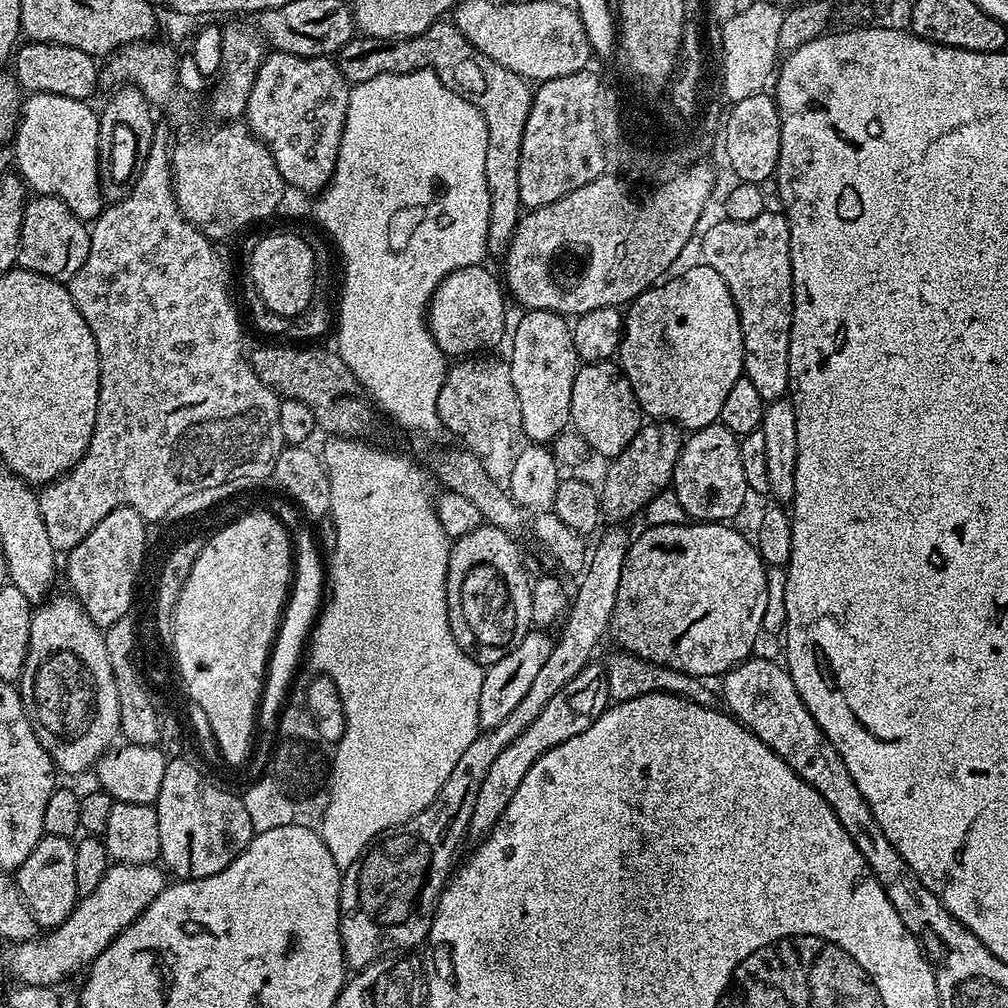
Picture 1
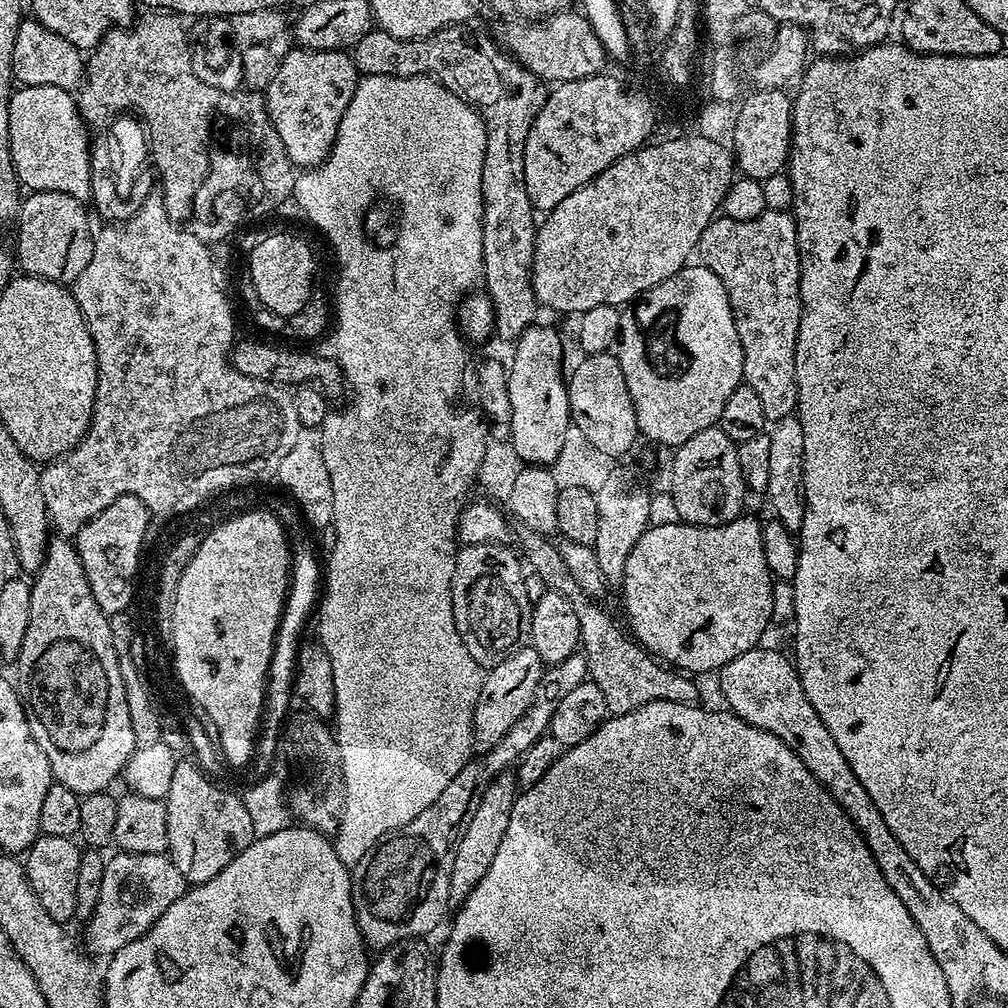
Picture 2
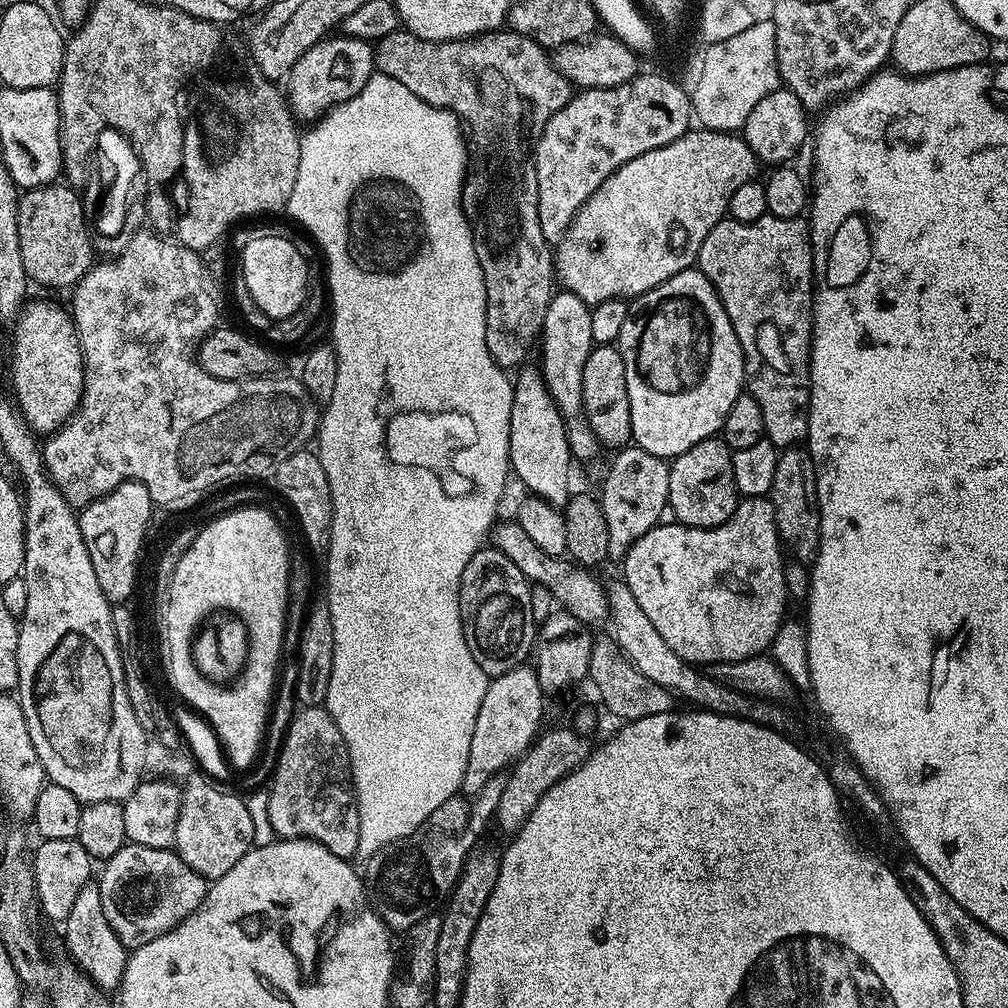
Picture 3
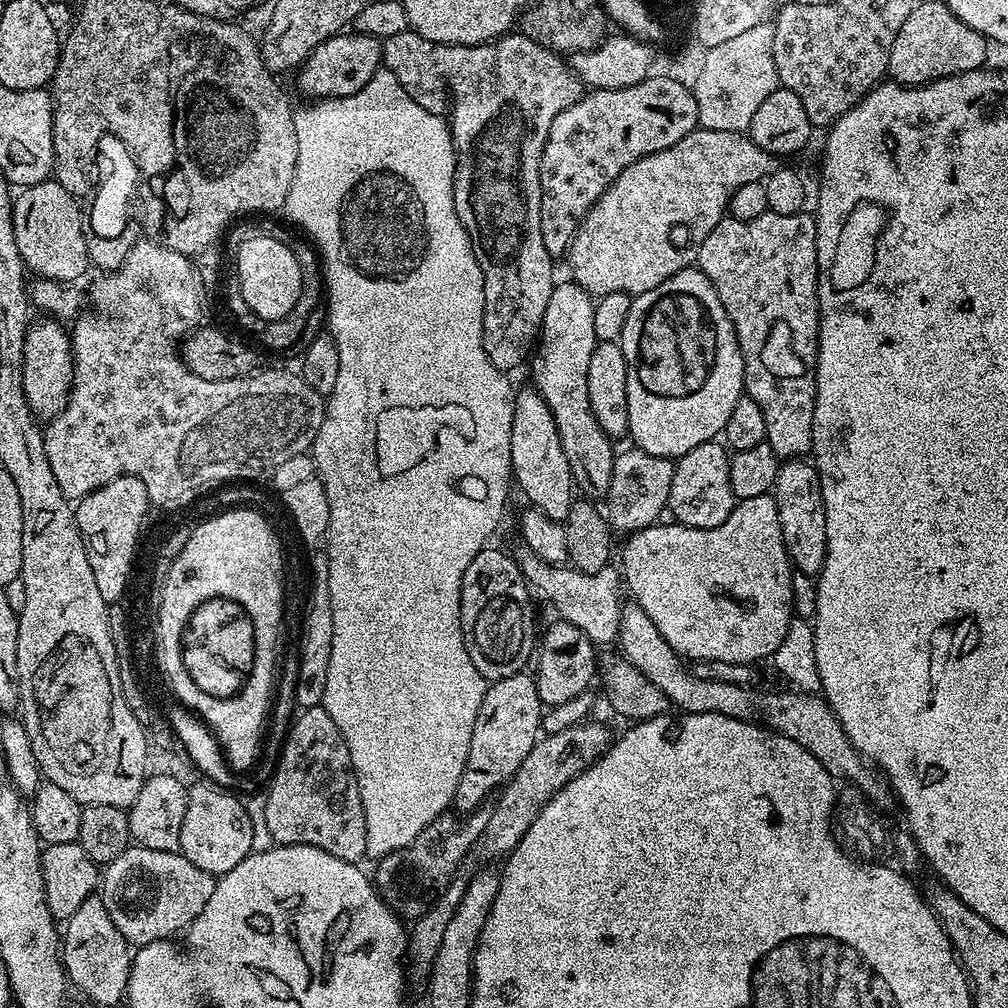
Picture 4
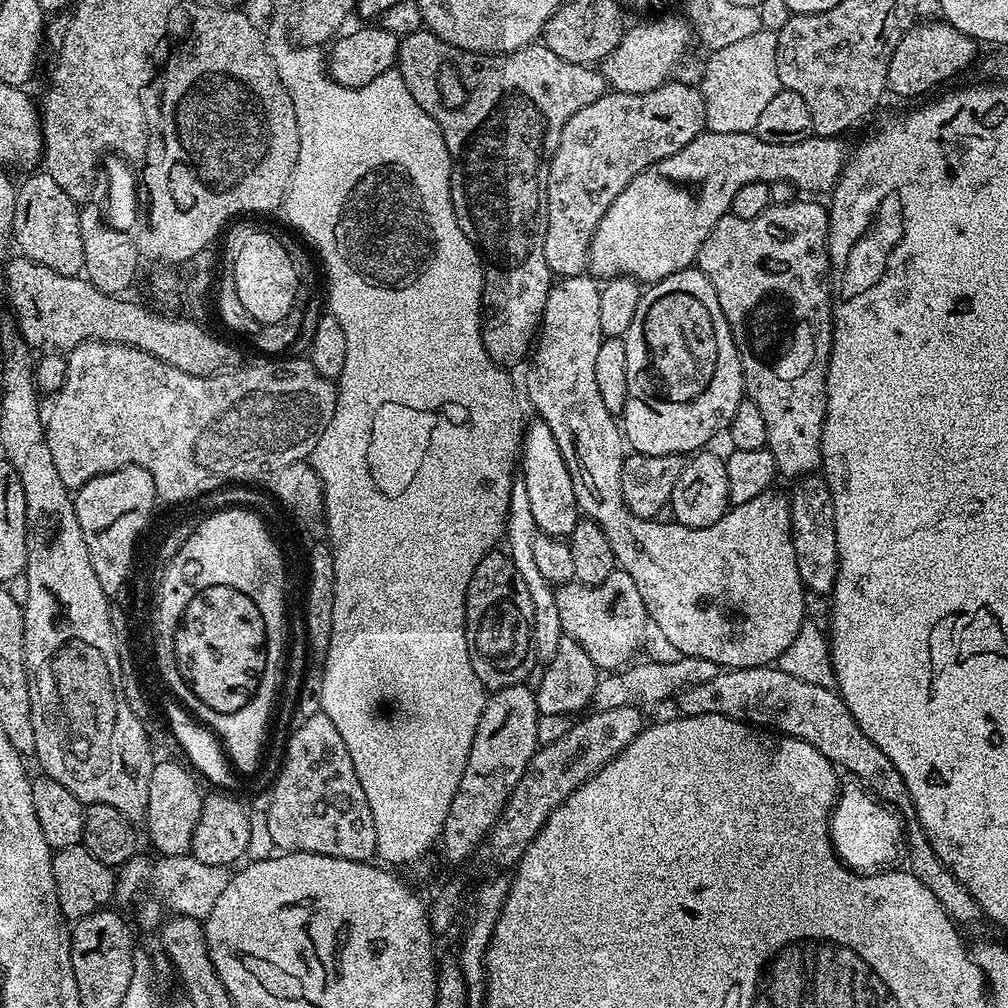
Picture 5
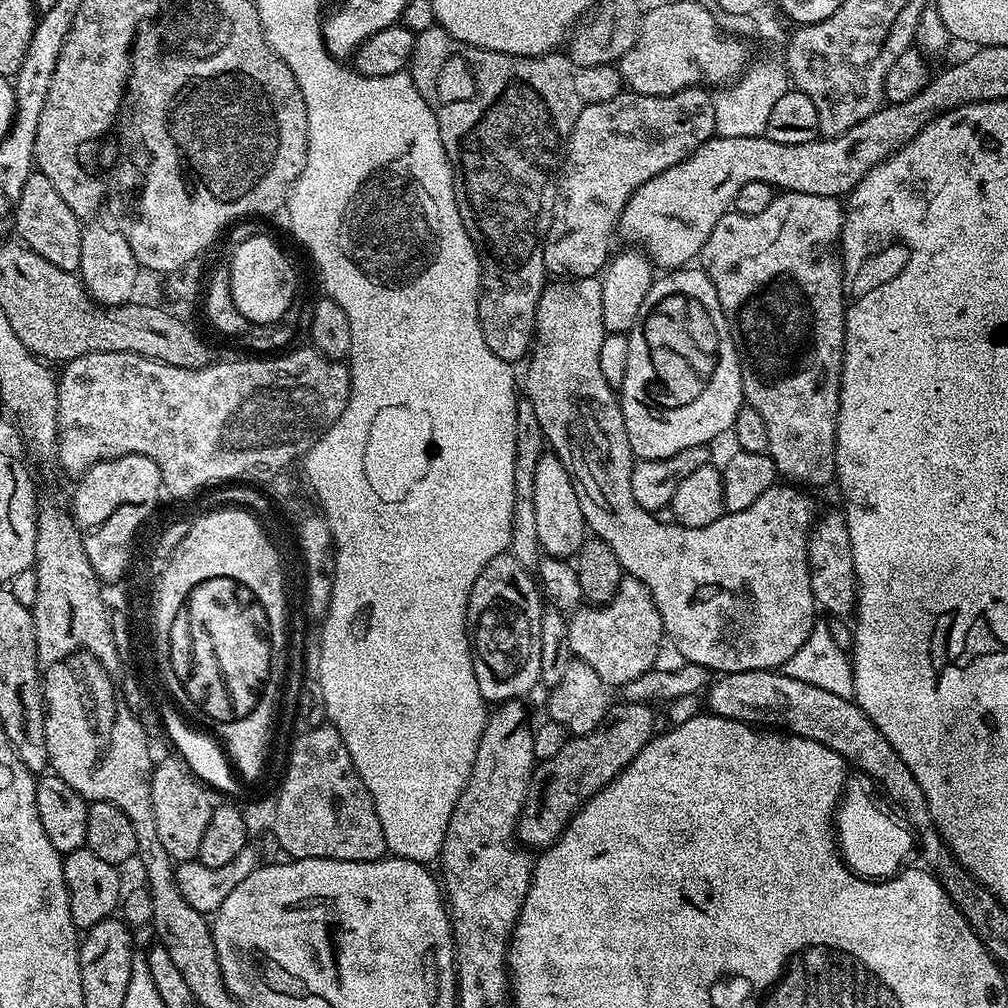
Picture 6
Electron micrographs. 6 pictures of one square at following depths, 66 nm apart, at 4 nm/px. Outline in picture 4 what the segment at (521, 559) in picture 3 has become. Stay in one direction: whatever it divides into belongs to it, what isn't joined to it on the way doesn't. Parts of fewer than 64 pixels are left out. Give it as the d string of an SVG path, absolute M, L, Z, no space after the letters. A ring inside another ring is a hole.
M520 546L518 548L517 552L514 552L514 559L520 572L524 575L525 581L535 591L537 588L556 607L555 615L559 619L578 626L578 630L582 630L582 634L590 637L592 643L597 646L617 643L620 634L622 576L617 569L615 572L615 567L603 568L601 572L591 576L571 566L546 562L542 558L538 558L538 554L534 554L534 550L530 550L528 547Z

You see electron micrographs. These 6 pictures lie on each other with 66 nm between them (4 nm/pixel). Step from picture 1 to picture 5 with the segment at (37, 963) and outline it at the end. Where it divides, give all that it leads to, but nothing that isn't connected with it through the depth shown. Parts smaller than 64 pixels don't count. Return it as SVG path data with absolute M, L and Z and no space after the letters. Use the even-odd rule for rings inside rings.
M137 854L120 865L116 872L115 907L131 917L137 925L140 923L142 927L152 930L159 929L169 914L189 916L201 922L207 920L210 910L214 910L214 905L218 902L218 897L226 891L233 873L225 866L210 866L206 862L198 862L198 858L190 854L157 855L155 859Z

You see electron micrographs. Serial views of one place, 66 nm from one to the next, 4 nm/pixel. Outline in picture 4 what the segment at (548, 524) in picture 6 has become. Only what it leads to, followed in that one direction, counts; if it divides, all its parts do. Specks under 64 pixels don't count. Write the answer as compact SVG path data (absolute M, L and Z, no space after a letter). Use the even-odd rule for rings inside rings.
M527 386L515 393L512 401L514 418L510 432L510 458L515 483L520 483L527 503L531 507L542 510L551 520L564 521L570 506L574 502L572 496L572 476L574 469L567 450L562 446L562 438L558 434L558 426L554 422L554 414L550 406L542 398L535 387Z

